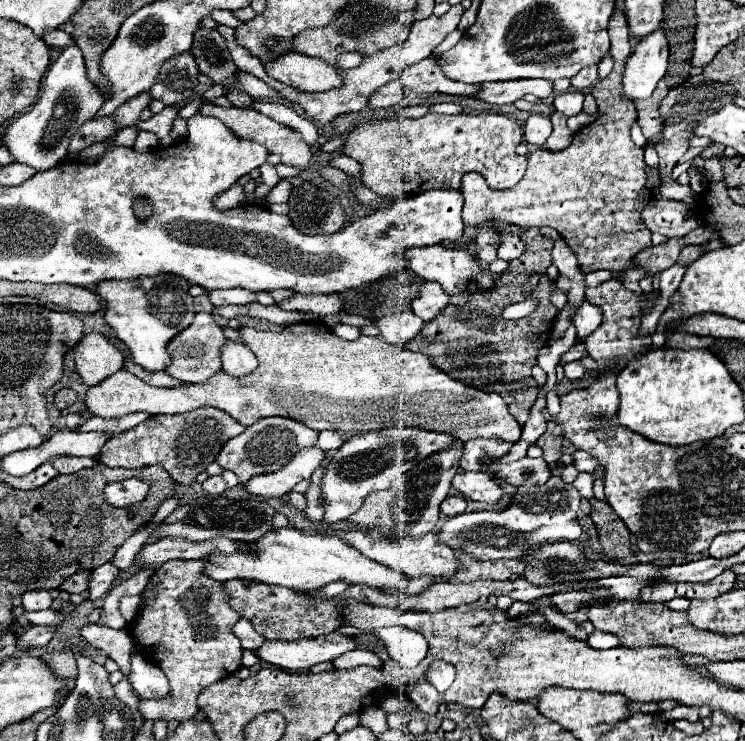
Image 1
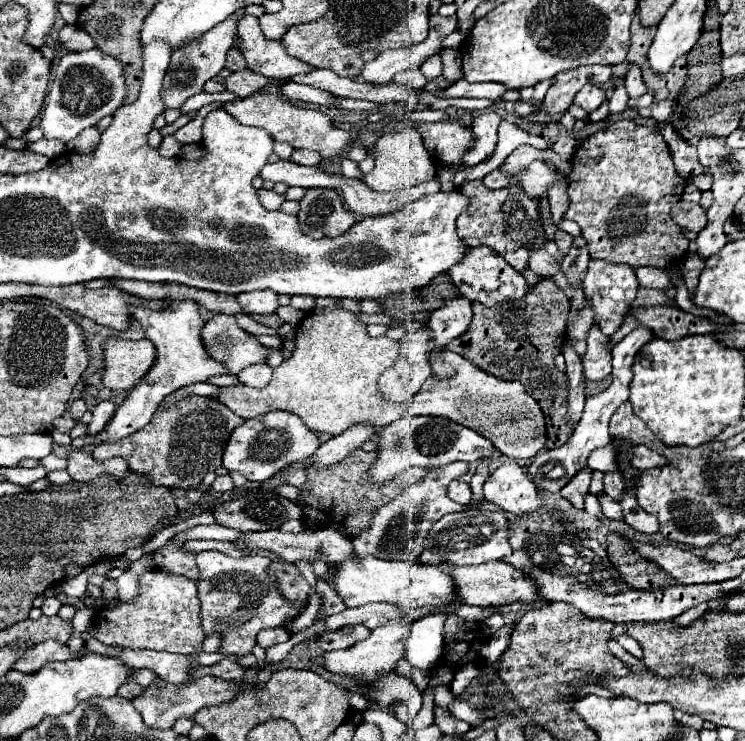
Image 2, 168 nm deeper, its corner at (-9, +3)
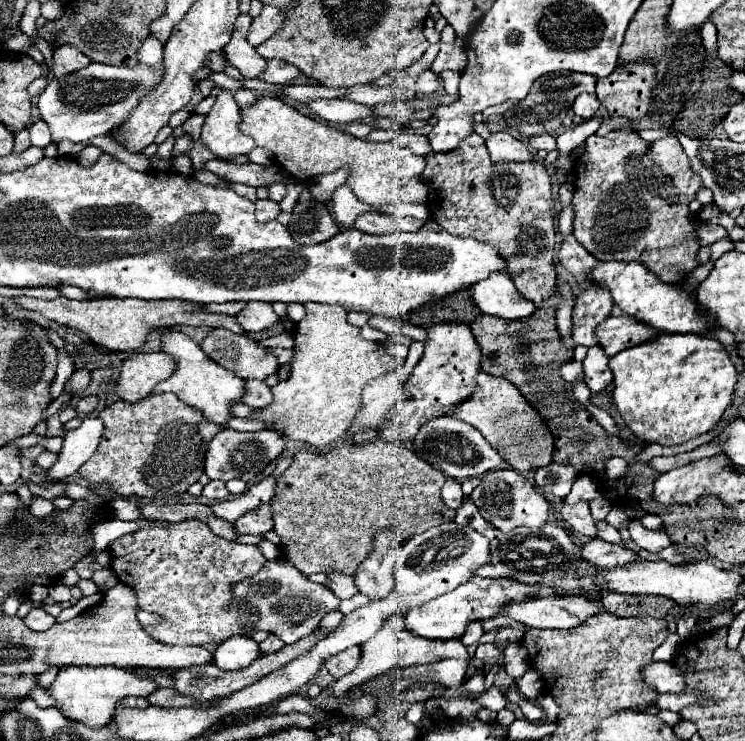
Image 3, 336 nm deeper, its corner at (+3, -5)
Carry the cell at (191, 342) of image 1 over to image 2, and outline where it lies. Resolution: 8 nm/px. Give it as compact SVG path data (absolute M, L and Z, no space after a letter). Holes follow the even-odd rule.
M214 315L202 329L202 345L214 361L228 365L232 375L248 365L264 363L268 355L254 337L238 327L232 315Z

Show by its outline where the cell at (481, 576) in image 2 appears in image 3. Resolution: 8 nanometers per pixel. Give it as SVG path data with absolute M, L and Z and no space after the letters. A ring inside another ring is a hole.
M534 597L524 603L508 605L502 615L508 615L526 627L540 629L572 629L582 625L588 617L602 613L604 605L586 597Z

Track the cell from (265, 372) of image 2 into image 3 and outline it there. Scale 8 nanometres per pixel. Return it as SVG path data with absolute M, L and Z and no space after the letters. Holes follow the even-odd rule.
M248 379L246 381L246 395L244 403L250 407L266 407L272 403L272 391L264 381Z

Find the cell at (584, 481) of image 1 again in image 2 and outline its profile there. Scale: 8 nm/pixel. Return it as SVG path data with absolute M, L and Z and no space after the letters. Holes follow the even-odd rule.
M602 493L602 495L598 495L598 503L600 503L600 507L602 507L602 513L604 513L608 519L622 519L622 509L620 509L620 505L618 505L616 499L612 499L610 495Z

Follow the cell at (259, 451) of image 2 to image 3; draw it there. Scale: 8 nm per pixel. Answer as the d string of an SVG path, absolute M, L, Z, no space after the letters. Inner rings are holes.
M222 429L214 435L214 439L208 445L206 461L204 461L204 473L210 479L218 481L230 481L230 479L254 479L272 459L276 459L284 449L284 439L274 429L258 431L258 433L240 433L234 429Z

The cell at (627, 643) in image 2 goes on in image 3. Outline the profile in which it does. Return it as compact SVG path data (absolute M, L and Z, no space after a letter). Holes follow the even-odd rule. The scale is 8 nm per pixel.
M656 661L646 667L644 679L648 685L656 687L658 693L682 693L684 691L684 677L680 677L680 669L672 663Z

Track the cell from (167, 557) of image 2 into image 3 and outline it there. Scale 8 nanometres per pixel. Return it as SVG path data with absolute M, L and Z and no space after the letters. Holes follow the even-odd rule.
M192 519L182 523L152 523L128 533L110 545L110 557L120 583L136 591L138 607L162 617L156 625L142 625L160 643L218 645L234 635L242 635L254 621L250 603L234 599L232 585L256 575L266 563L256 545L226 541L214 535L208 525Z

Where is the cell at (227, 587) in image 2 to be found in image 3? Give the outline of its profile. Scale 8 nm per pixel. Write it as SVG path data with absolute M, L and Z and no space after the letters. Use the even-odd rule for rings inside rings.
M286 559L266 561L258 575L244 579L244 583L238 583L234 589L234 595L238 595L236 599L252 603L256 615L256 623L246 627L246 635L254 635L256 631L266 629L268 633L276 633L286 645L292 645L298 639L310 635L314 629L318 629L322 617L330 611L338 611L340 605L340 599L332 595L328 587L310 581Z

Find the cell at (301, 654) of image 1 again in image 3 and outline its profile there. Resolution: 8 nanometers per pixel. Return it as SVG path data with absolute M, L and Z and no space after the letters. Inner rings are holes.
M398 613L390 619L386 619L384 625L380 627L380 631L362 645L360 665L348 677L334 679L328 685L328 689L332 689L340 697L340 695L348 693L352 687L358 687L358 685L362 685L362 683L366 683L366 681L370 681L382 673L388 673L394 667L416 667L416 665L434 663L440 659L466 661L466 659L470 659L470 655L460 641L434 641L434 639L424 639L424 637L416 637L414 633L408 633L408 629L404 629L404 615Z

